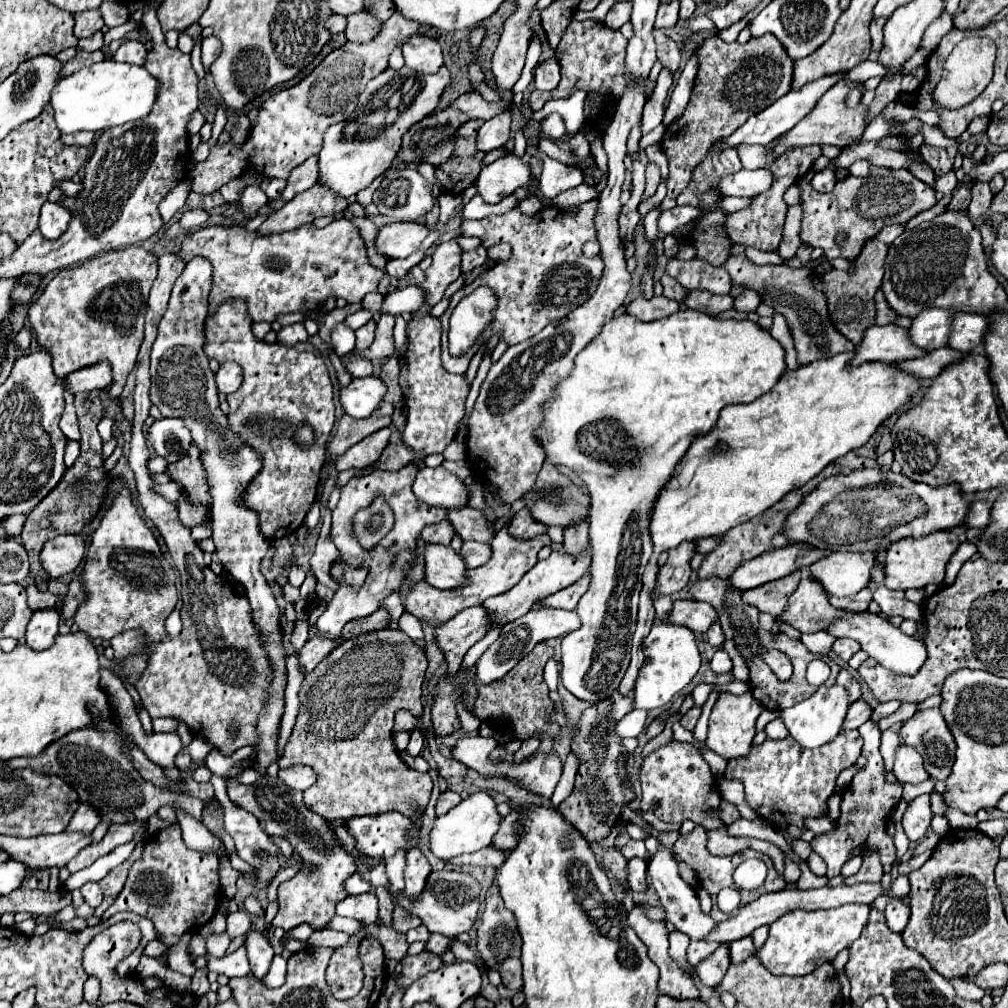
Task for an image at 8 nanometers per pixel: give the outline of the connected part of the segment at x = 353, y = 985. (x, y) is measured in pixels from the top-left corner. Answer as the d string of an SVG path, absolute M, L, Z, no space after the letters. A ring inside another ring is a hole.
M363 929L351 935L351 941L343 947L337 947L331 963L327 967L327 983L337 999L351 999L363 987L363 963L359 959L359 941L363 939Z

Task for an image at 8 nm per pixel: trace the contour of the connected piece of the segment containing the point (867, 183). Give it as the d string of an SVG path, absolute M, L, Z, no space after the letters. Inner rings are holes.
M871 167L867 177L853 177L849 175L843 181L837 181L831 193L813 191L807 181L801 181L803 197L803 229L801 241L809 247L821 247L829 261L837 257L855 259L861 253L861 247L867 239L879 233L885 225L905 225L911 217L931 209L937 203L935 189L923 181L919 181L909 169L881 169ZM839 231L847 233L847 241L843 247L835 245L835 235Z

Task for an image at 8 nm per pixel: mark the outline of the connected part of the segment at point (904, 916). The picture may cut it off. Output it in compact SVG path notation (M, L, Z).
M891 901L885 909L887 927L895 933L901 933L909 921L909 907L905 907L901 901Z

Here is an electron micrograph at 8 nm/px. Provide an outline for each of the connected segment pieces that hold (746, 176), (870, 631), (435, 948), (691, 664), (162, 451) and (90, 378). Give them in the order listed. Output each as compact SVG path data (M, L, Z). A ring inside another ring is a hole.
M741 169L739 173L721 179L719 191L721 195L755 197L767 191L771 183L773 183L773 175L769 169Z
M847 613L845 619L833 623L827 631L833 633L835 637L849 637L859 641L861 649L867 651L869 657L877 659L885 669L895 671L899 675L915 675L921 669L921 665L927 661L927 647L923 641L903 635L899 627L893 627L891 623L887 623L887 619L873 613Z
M433 933L433 935L429 937L429 941L427 941L427 949L429 949L431 953L441 955L445 949L449 949L449 939L447 939L447 937L443 937L443 935Z
M655 623L651 627L651 633L643 641L643 653L645 661L639 671L639 679L635 685L635 709L655 709L667 705L675 693L679 693L699 671L699 649L697 649L697 637L693 631L689 631L683 625L669 625L669 623Z
M159 419L149 427L149 443L167 463L175 463L191 447L191 433L181 419Z
M101 361L91 367L83 367L83 369L69 373L67 381L69 381L71 393L77 393L77 391L87 393L91 389L103 389L113 381L113 367L111 363Z

